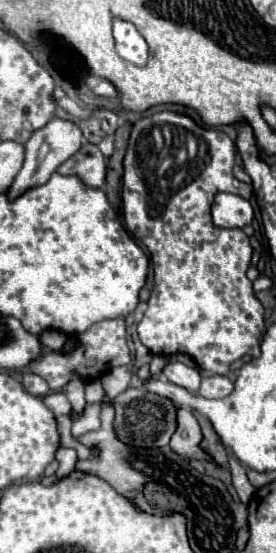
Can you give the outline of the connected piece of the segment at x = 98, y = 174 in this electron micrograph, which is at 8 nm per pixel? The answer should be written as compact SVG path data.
M84 143L78 153L74 153L66 163L58 167L62 175L78 175L90 187L104 187L106 177L106 157L94 143Z

